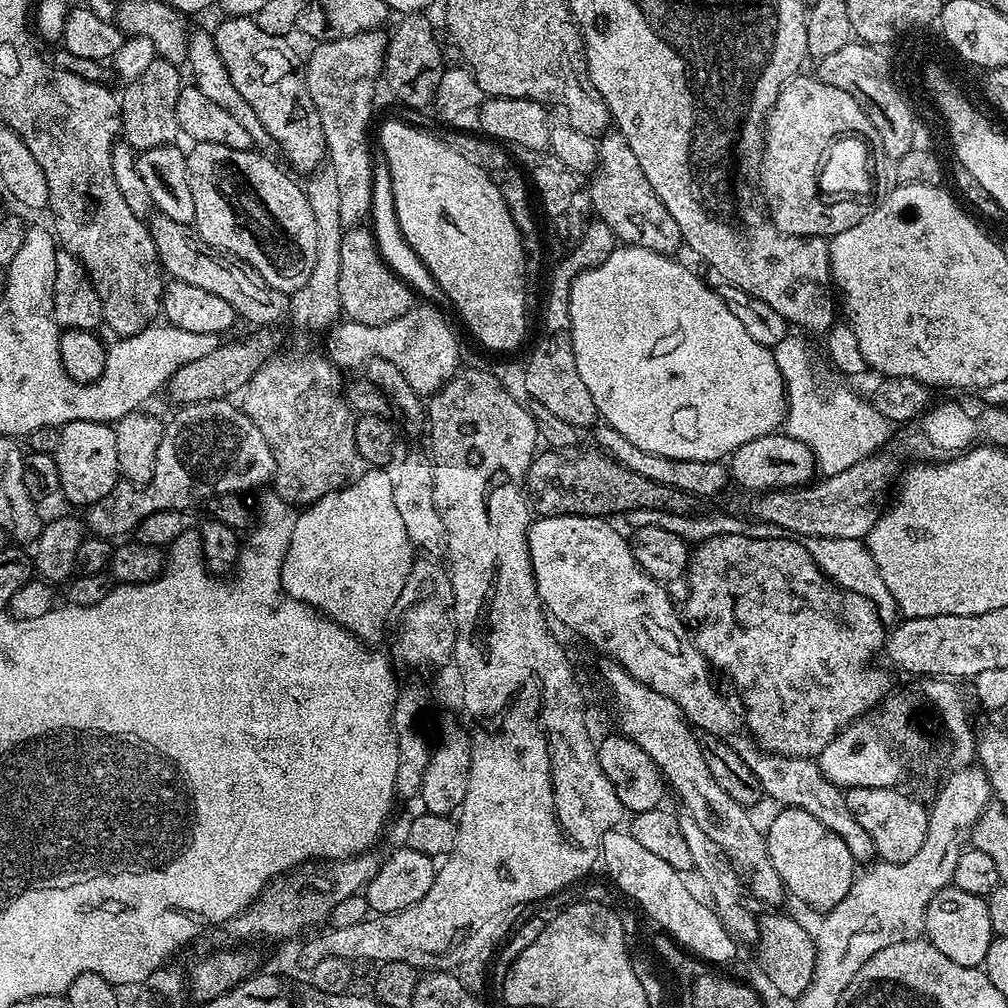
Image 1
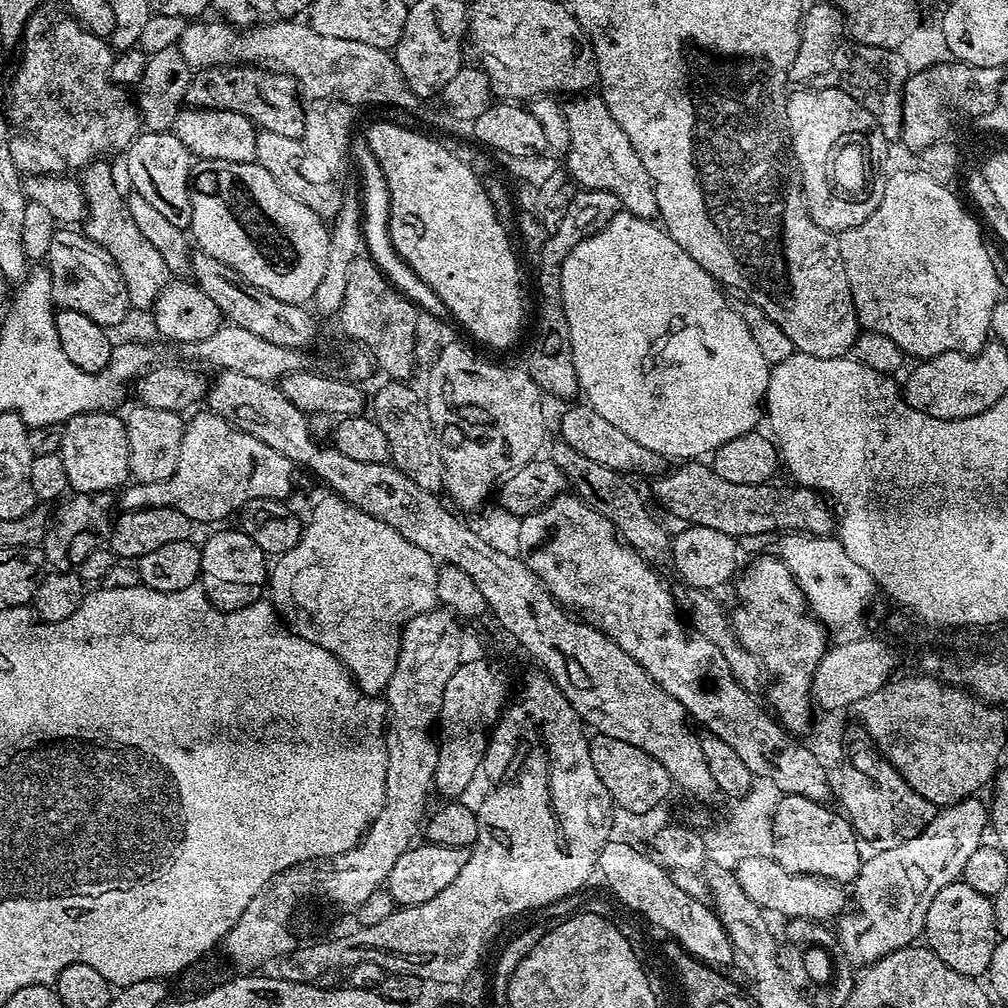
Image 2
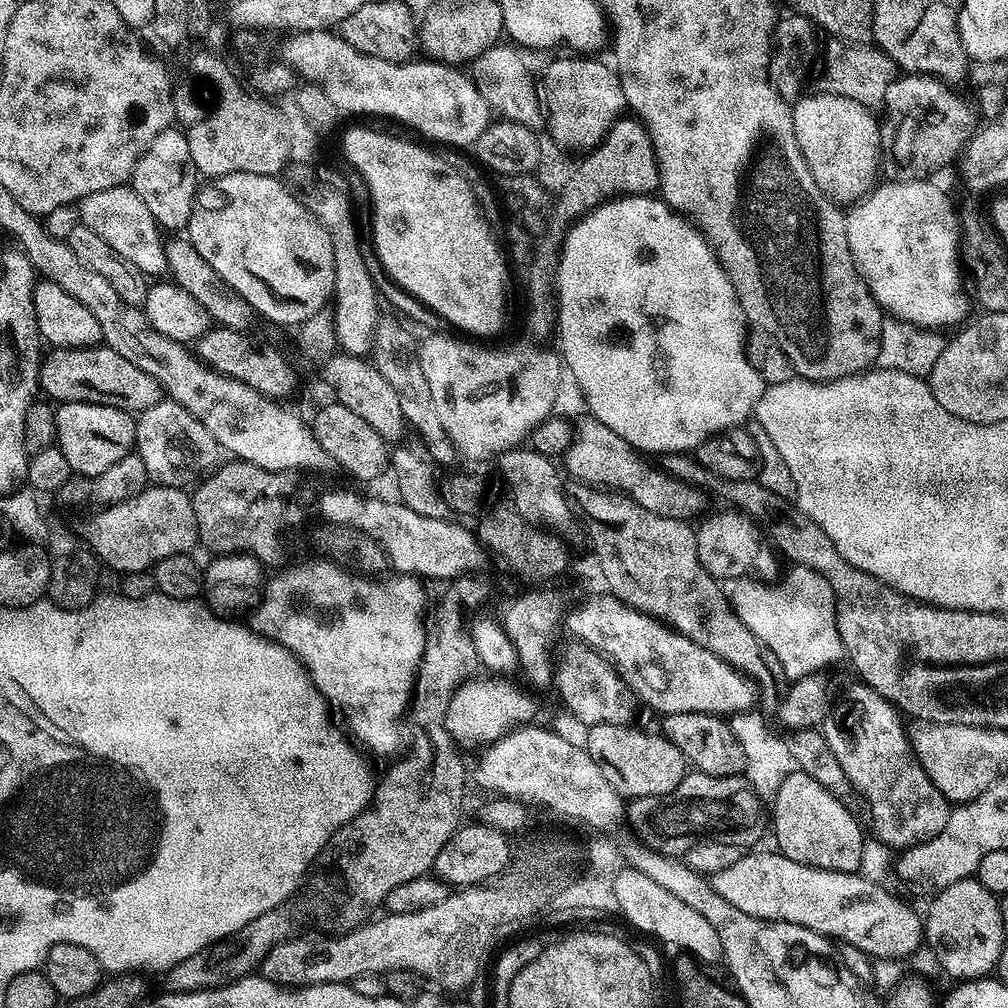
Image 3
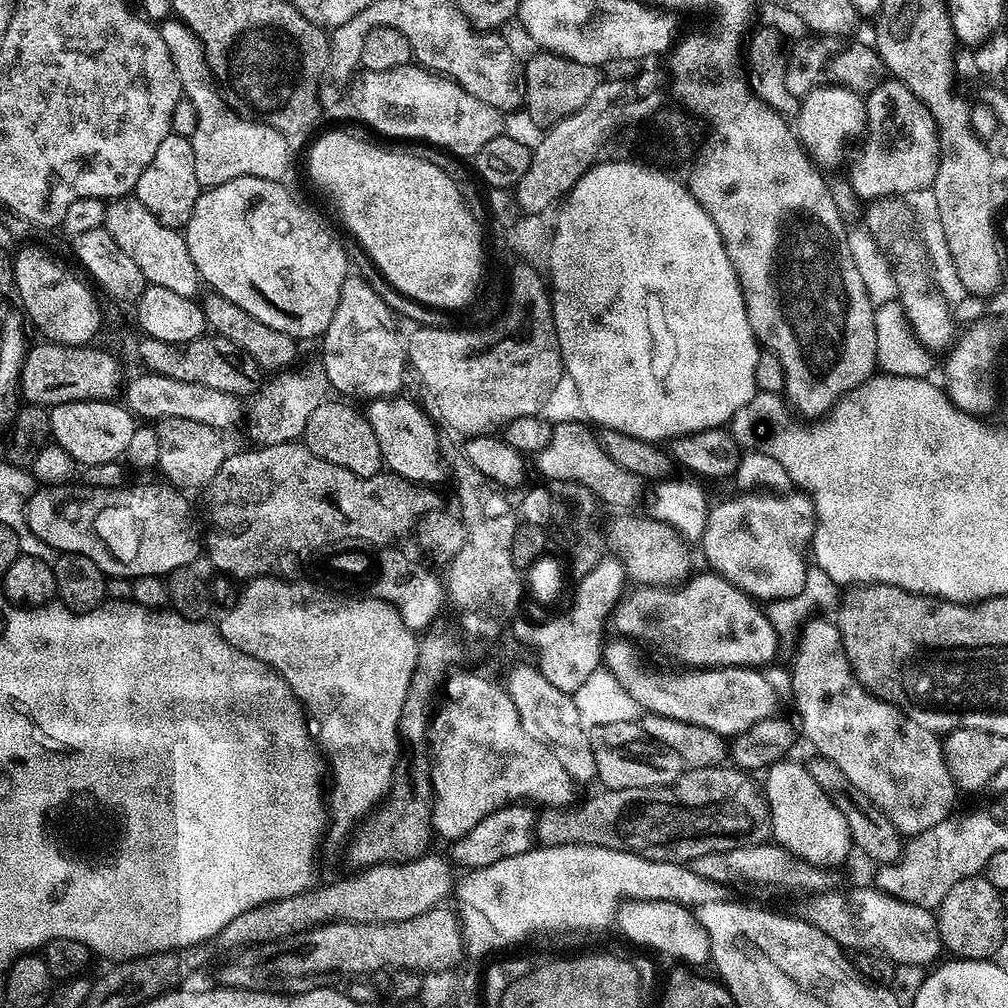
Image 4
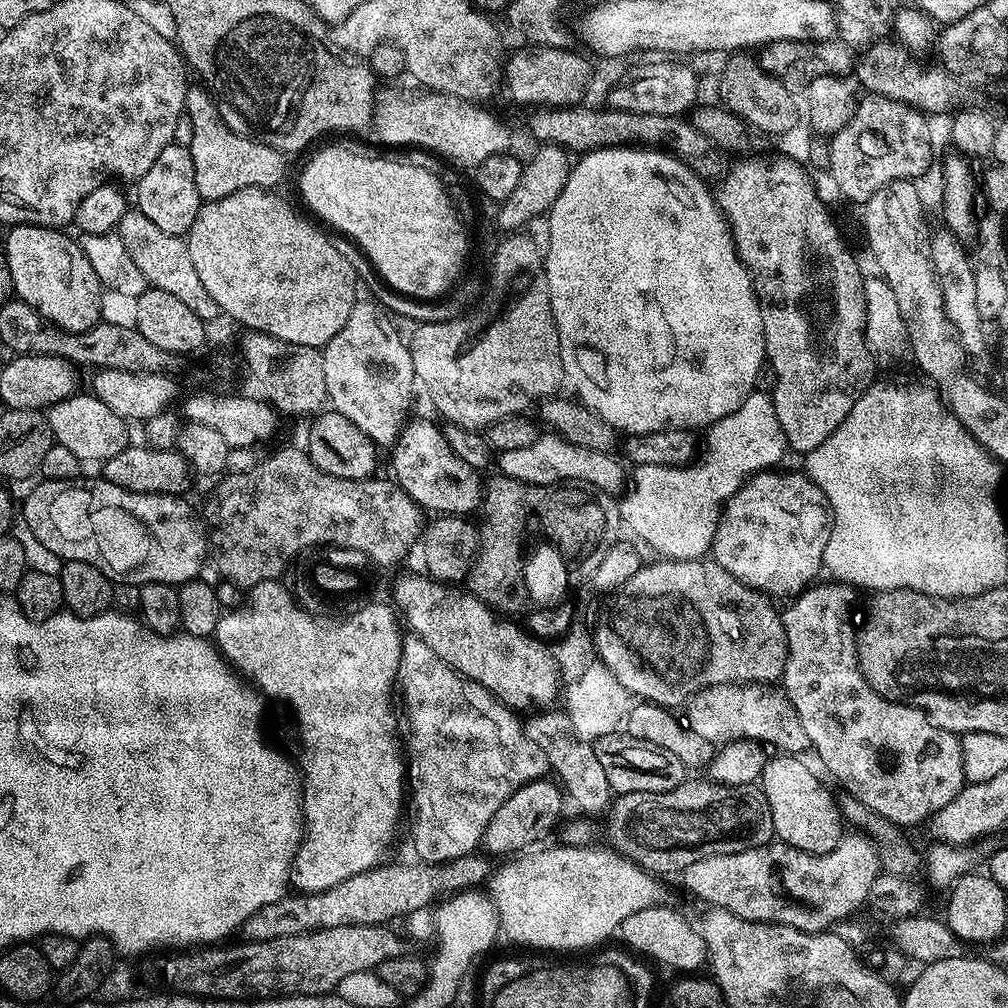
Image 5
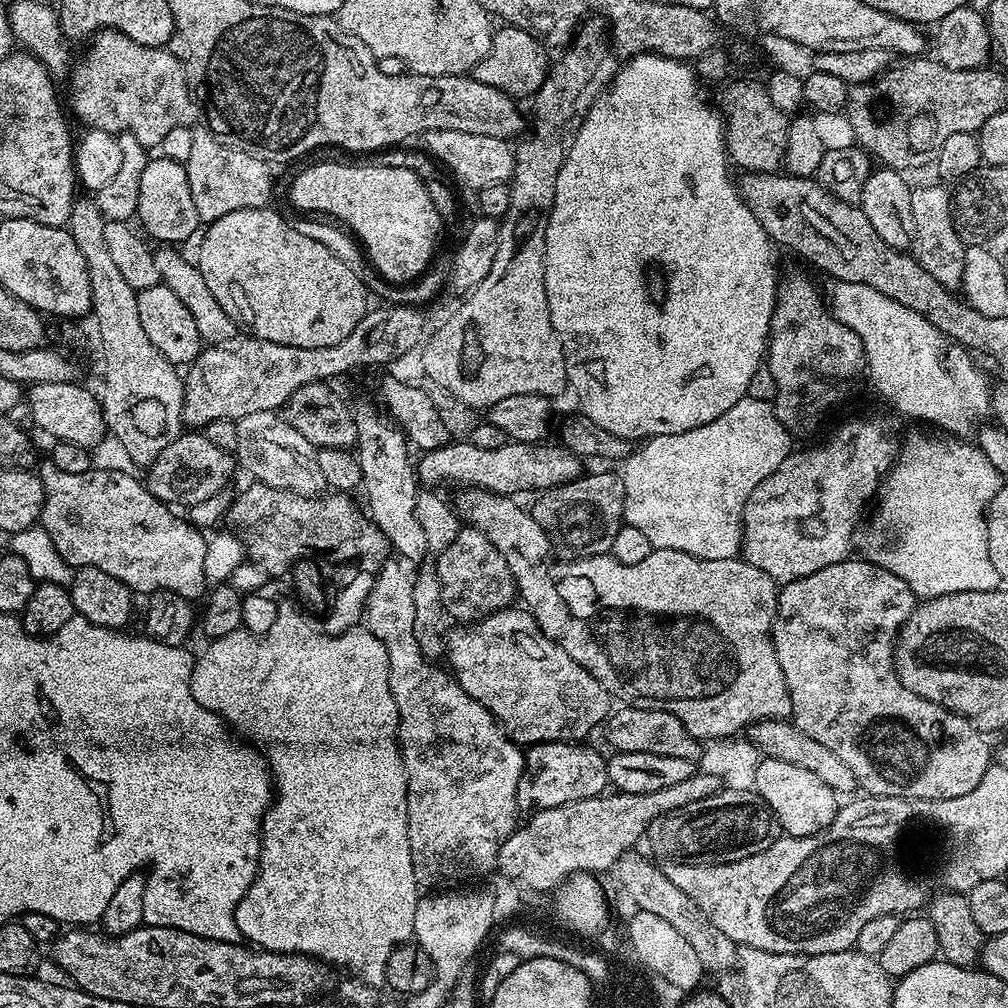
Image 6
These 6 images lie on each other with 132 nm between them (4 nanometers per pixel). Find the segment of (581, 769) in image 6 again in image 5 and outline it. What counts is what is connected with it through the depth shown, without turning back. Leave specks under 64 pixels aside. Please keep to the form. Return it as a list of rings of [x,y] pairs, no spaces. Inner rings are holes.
[[[548,779],[532,780],[529,784],[522,785],[518,790],[514,790],[514,794],[510,794],[510,798],[506,798],[506,802],[502,802],[502,806],[498,806],[498,814],[490,818],[490,826],[484,831],[482,841],[483,847],[493,857],[508,858],[513,854],[523,853],[527,844],[538,843],[559,822],[560,811],[564,804],[566,805],[566,796],[555,779]]]

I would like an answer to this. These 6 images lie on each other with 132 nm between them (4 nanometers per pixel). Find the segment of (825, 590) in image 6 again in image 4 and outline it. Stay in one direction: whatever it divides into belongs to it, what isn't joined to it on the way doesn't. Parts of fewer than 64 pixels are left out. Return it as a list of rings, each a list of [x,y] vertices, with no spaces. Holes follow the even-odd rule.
[[[811,619],[804,624],[802,633],[798,638],[800,646],[796,650],[796,661],[792,664],[792,696],[796,699],[796,712],[800,715],[798,724],[802,729],[803,739],[805,736],[816,747],[815,751],[819,755],[825,756],[830,762],[834,762],[834,766],[838,766],[838,770],[842,770],[842,774],[846,774],[850,783],[858,786],[858,790],[862,790],[862,794],[866,794],[866,798],[870,798],[870,802],[874,802],[874,806],[878,806],[878,810],[882,810],[882,814],[886,814],[886,818],[890,818],[890,822],[894,822],[894,826],[900,831],[901,837],[911,838],[922,834],[923,831],[930,830],[931,827],[937,826],[948,816],[953,815],[955,808],[952,807],[955,806],[956,795],[958,795],[956,783],[952,781],[952,775],[944,761],[944,746],[941,737],[937,733],[926,730],[926,726],[918,726],[918,722],[911,720],[895,704],[888,704],[885,700],[879,700],[873,692],[867,692],[852,672],[852,667],[846,658],[844,647],[840,641],[840,631],[836,628],[835,623],[831,619],[818,619]]]

